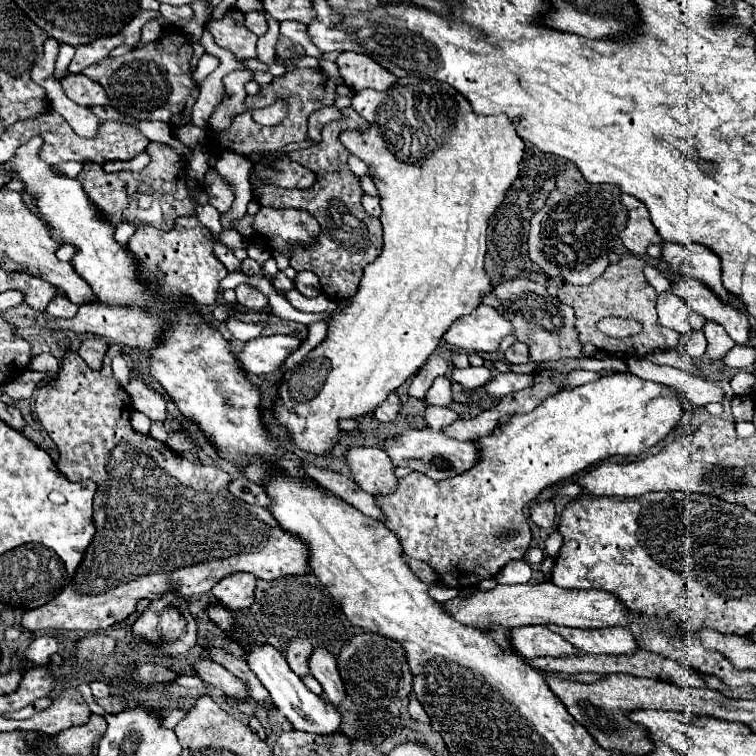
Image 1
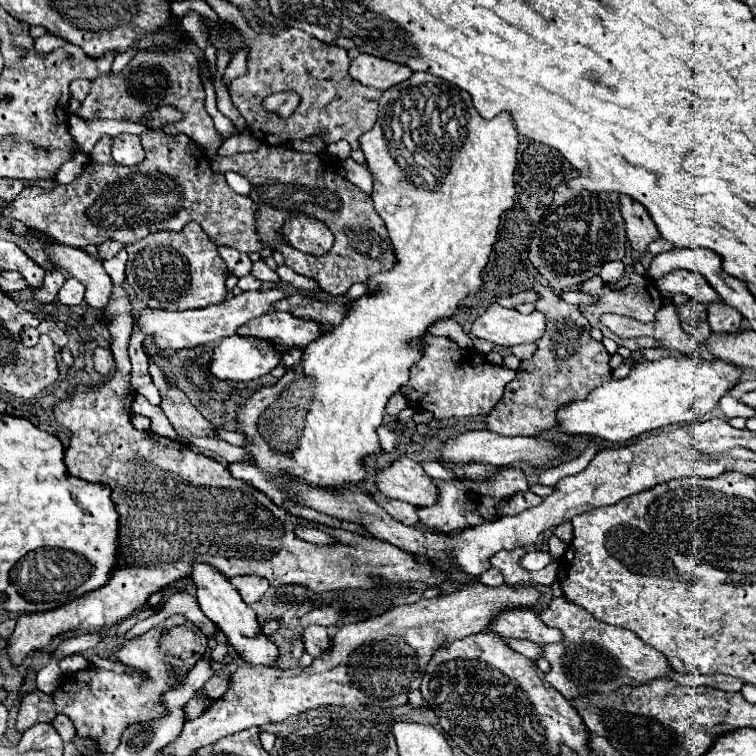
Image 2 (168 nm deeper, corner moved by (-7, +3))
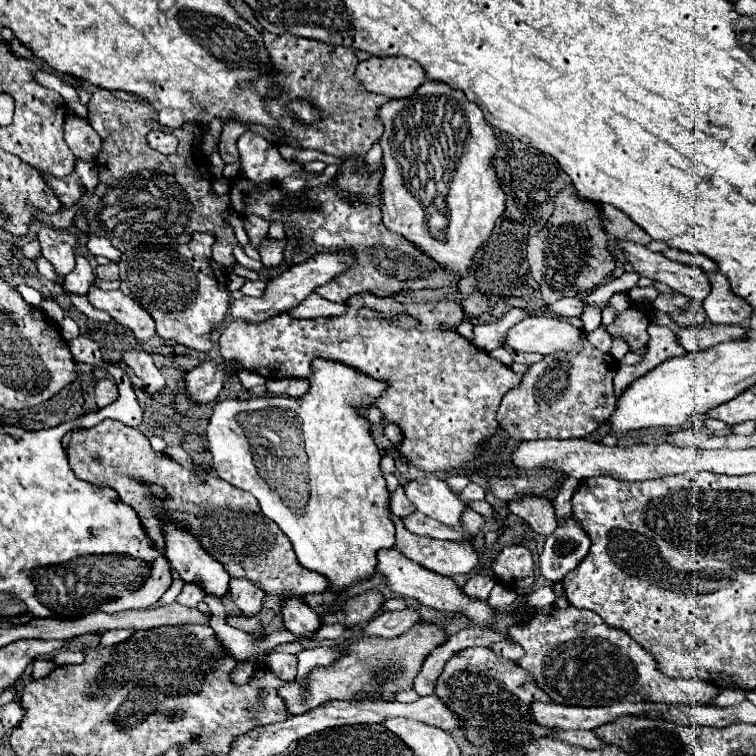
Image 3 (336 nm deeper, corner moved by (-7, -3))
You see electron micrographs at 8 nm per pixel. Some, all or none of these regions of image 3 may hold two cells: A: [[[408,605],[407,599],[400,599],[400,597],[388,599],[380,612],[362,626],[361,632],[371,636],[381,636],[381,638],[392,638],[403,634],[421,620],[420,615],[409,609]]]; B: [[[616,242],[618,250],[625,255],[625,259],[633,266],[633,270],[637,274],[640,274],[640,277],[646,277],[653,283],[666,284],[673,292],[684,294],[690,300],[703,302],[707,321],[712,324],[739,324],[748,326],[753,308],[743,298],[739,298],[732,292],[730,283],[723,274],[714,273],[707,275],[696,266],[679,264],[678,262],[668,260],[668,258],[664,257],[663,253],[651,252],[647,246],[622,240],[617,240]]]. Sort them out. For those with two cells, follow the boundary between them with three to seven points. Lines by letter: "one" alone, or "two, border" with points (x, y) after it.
A: two, border (408, 609), (383, 610), (380, 612)
B: two, border (709, 275), (708, 281), (711, 288), (703, 301)

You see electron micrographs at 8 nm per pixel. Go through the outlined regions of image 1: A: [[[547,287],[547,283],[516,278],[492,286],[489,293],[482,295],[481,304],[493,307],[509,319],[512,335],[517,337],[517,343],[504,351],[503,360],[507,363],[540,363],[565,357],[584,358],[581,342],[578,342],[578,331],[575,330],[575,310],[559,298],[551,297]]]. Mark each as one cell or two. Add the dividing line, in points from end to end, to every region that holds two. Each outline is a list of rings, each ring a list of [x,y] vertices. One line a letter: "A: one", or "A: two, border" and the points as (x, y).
A: two, border (517, 341), (523, 342), (528, 347), (530, 360)

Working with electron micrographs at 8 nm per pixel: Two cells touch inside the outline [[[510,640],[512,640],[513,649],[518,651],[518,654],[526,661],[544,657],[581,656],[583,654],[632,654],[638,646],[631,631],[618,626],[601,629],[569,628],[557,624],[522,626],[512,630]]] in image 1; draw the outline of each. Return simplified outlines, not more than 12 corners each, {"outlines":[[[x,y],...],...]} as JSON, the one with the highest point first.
{"outlines":[[[549,624],[584,654],[632,654],[623,627],[580,629]],[[548,626],[514,628],[512,646],[528,661],[581,656]]]}

